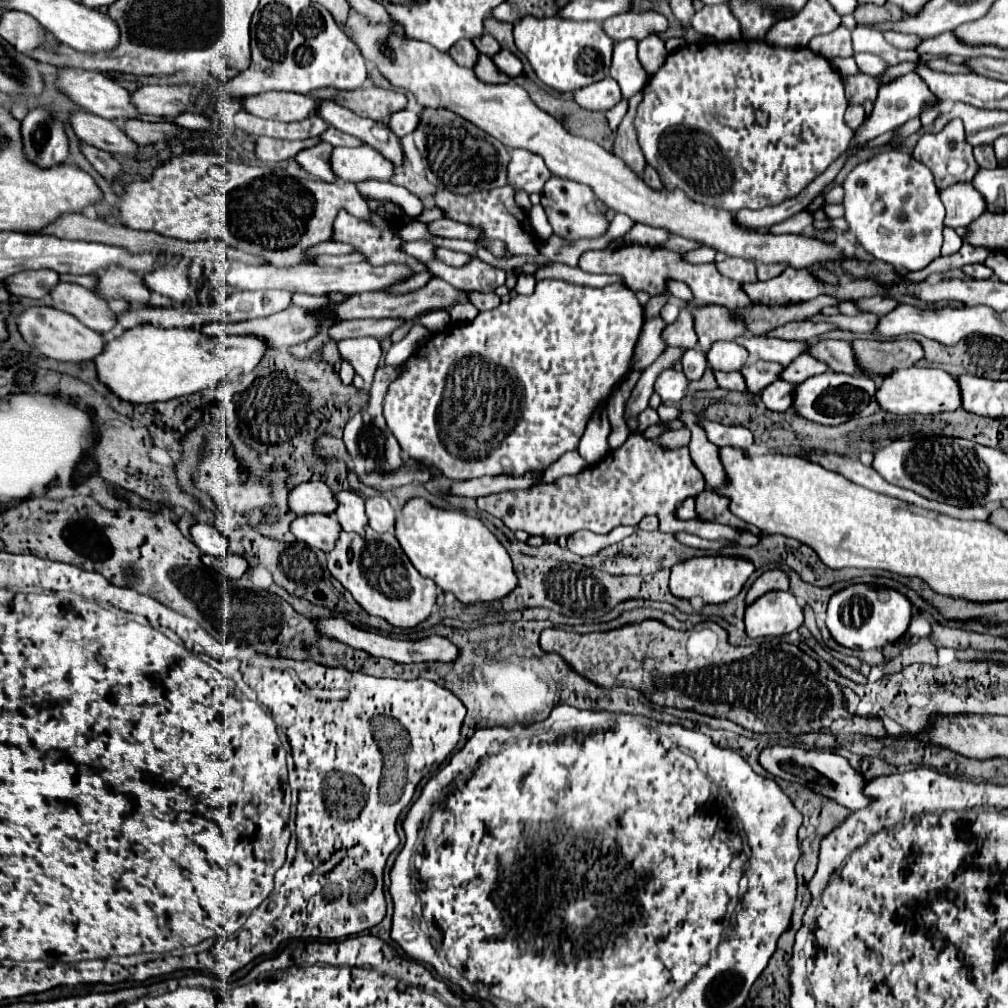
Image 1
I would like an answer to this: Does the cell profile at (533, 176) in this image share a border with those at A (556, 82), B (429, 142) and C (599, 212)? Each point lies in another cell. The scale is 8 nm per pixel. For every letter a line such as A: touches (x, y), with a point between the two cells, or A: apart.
A: apart
B: touches (506, 167)
C: touches (544, 184)

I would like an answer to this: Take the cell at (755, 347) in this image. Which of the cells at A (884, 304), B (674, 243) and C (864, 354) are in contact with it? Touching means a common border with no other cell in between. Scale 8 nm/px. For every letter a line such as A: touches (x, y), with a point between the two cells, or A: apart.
A: apart
B: apart
C: apart

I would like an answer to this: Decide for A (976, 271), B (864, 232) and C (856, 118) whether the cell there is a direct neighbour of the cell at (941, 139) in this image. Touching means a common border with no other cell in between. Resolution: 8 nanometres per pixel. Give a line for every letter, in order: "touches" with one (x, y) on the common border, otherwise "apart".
A: apart
B: touches (929, 170)
C: apart

